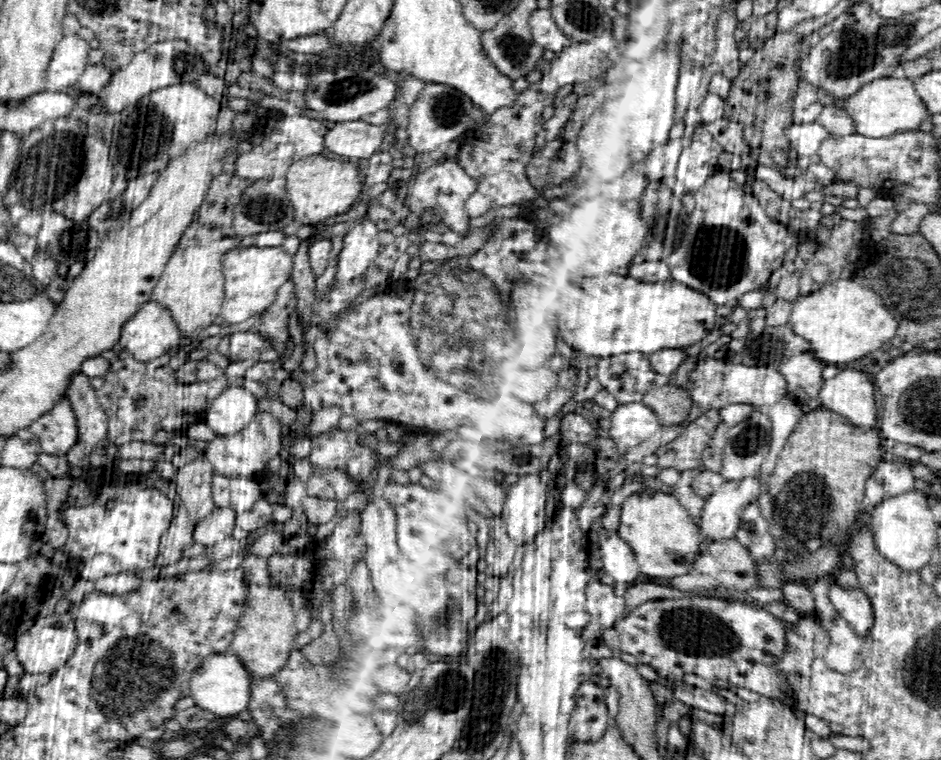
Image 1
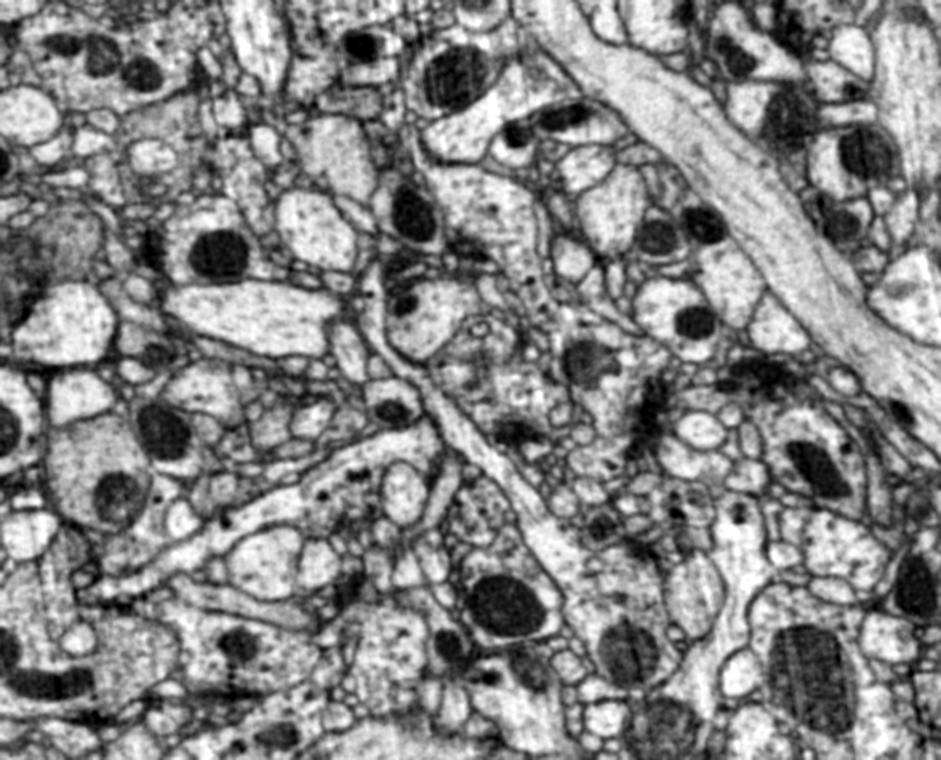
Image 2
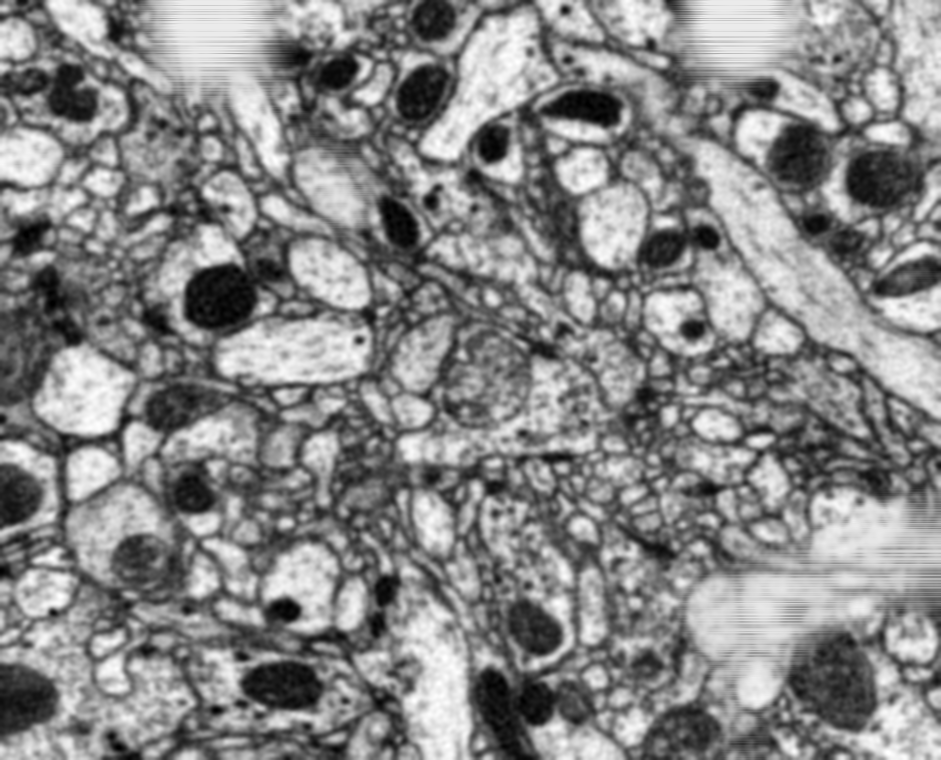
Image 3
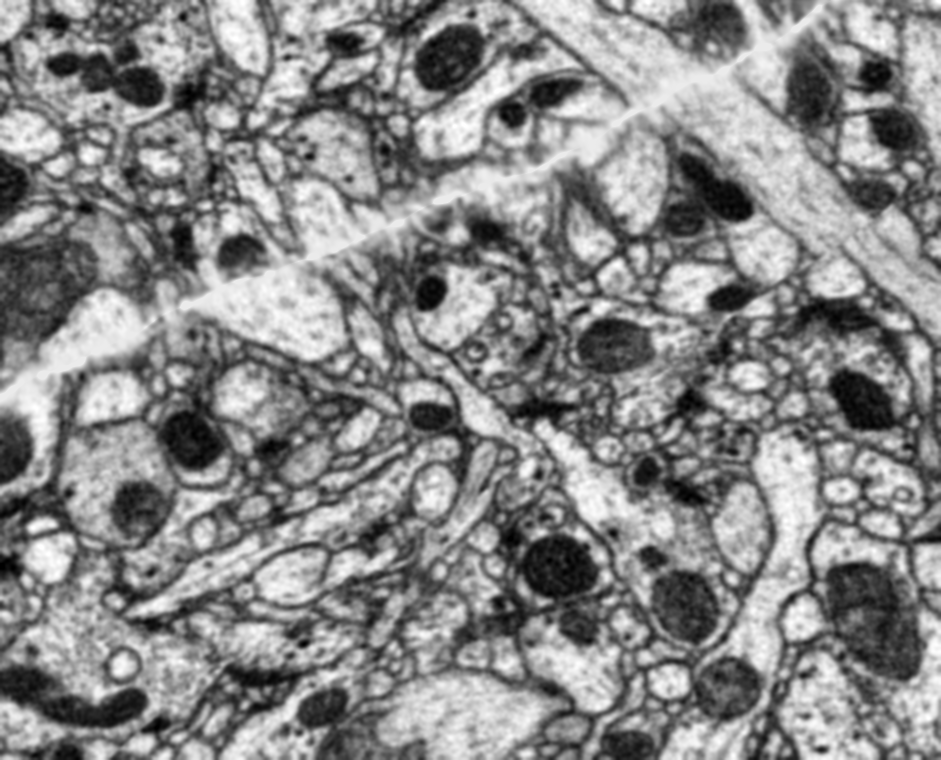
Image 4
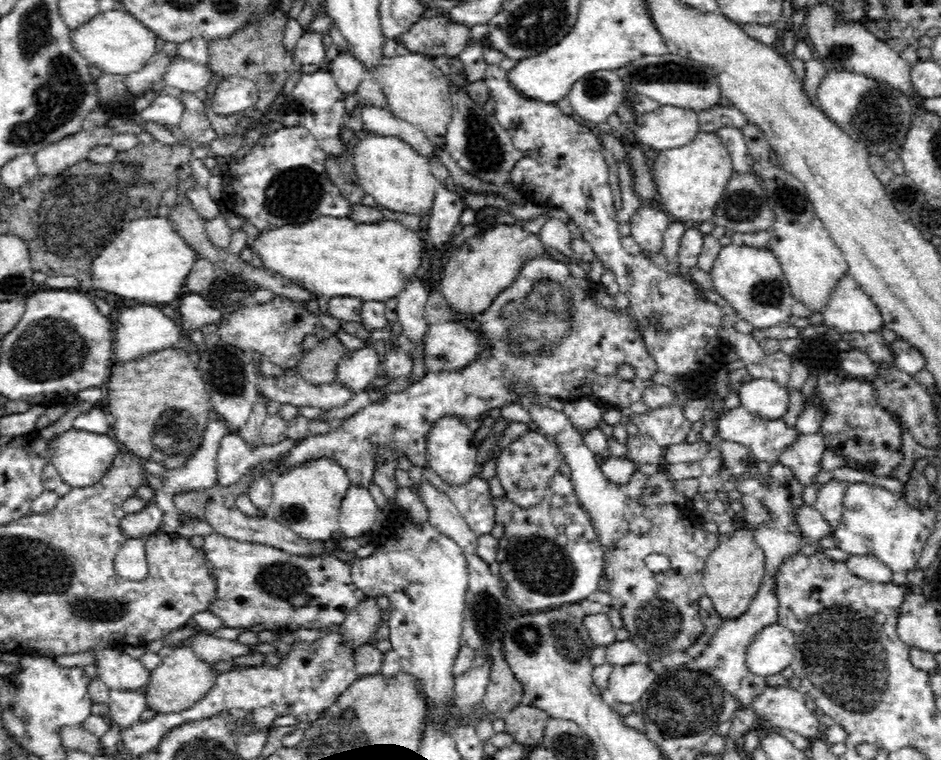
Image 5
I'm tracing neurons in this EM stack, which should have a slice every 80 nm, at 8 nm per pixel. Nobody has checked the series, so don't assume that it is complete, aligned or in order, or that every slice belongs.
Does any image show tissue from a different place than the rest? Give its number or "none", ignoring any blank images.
none

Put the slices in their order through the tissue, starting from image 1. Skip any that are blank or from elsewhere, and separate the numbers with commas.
1, 3, 5, 2, 4

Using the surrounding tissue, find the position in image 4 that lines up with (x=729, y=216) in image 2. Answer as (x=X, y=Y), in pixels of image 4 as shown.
(x=764, y=192)

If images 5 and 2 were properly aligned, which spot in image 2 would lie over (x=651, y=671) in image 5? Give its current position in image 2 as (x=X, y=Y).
(x=627, y=701)

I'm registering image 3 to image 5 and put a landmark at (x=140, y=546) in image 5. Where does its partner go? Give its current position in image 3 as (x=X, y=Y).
(x=116, y=662)

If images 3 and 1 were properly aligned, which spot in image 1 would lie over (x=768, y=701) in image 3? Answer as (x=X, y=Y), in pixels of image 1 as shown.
(x=207, y=703)

